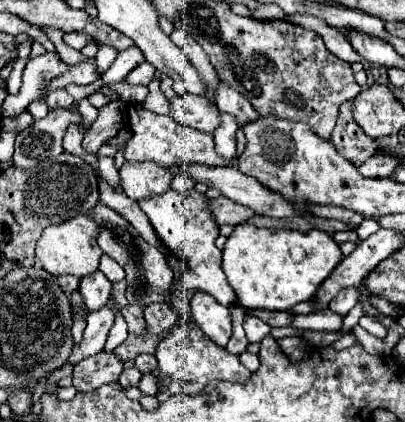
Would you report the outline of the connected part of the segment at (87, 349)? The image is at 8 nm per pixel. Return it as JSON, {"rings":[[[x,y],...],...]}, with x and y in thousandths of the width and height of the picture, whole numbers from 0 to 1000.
{"rings":[[[262,720],[247,735],[222,739],[212,749],[217,773],[207,782],[207,806],[198,810],[198,820],[183,820],[183,834],[178,834],[168,858],[188,863],[217,844],[242,839],[262,815],[272,777],[281,773],[281,749],[286,749],[286,730],[277,720]]]}

